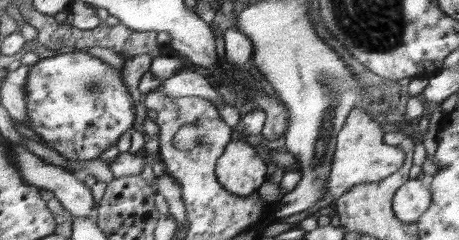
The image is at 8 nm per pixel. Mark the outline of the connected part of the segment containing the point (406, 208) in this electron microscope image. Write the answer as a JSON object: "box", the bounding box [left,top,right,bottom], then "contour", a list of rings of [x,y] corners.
{"box":[393,177,430,223],"contour":[[[421,177],[409,179],[393,198],[394,215],[404,223],[417,223],[429,210],[430,191],[422,186]]]}

